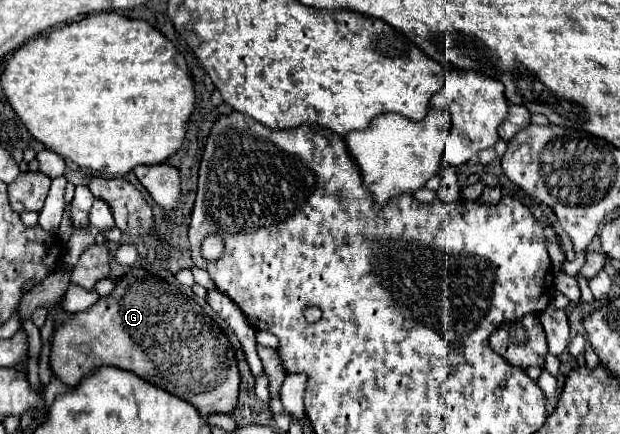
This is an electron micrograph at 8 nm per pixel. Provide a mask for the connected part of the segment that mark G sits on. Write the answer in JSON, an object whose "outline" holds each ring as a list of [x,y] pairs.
{"outline":[[[145,269],[129,271],[115,285],[109,297],[101,297],[87,311],[67,317],[67,321],[53,333],[51,369],[65,385],[77,387],[91,371],[97,371],[105,365],[131,371],[145,381],[155,383],[171,395],[191,403],[203,417],[213,413],[233,413],[237,407],[241,375],[233,345],[223,333],[223,327],[219,327],[213,317],[209,317],[189,295],[181,293],[175,285],[169,285],[165,279],[159,279]]]}

